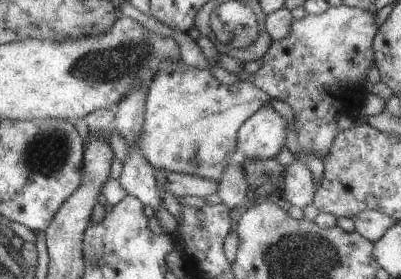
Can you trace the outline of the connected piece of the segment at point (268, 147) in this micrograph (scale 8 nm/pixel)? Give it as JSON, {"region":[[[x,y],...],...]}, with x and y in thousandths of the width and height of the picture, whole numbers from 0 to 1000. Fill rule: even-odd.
{"region":[[[653,380],[599,452],[591,541],[599,566],[686,566],[706,538],[718,434],[678,380]]]}

